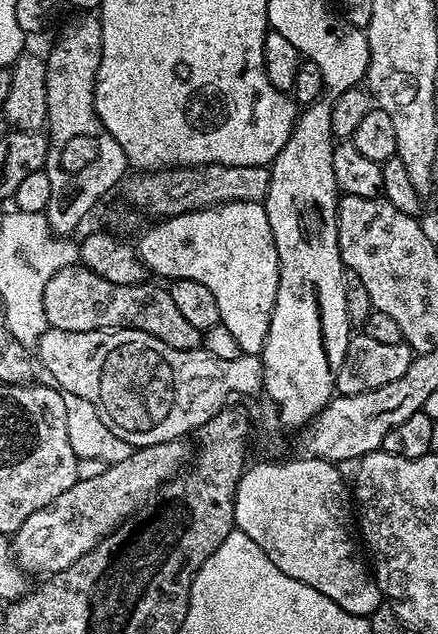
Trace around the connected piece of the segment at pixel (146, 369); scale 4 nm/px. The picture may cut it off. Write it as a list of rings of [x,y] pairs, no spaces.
[[[48,328],[38,338],[36,358],[41,369],[43,366],[54,377],[52,382],[57,389],[92,404],[112,435],[118,436],[132,448],[171,442],[174,438],[185,439],[212,420],[212,416],[219,414],[223,406],[233,399],[230,398],[233,394],[257,395],[262,388],[261,357],[243,354],[236,360],[220,360],[220,356],[212,356],[204,348],[168,348],[164,340],[156,340],[156,336],[132,328],[92,332]]]

